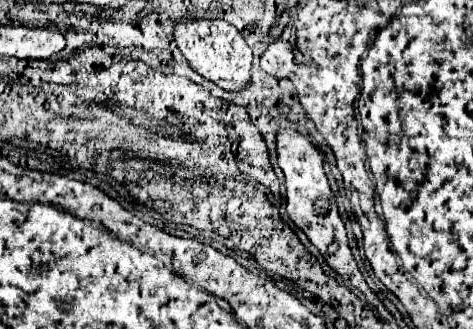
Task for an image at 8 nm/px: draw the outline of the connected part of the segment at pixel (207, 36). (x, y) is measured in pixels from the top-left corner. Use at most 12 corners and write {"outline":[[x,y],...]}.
{"outline":[[184,20],[174,40],[224,90],[250,82],[252,48],[226,20]]}

